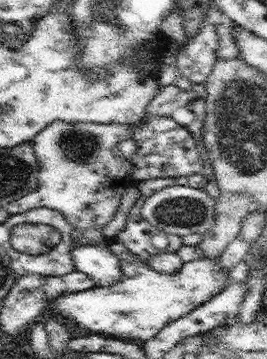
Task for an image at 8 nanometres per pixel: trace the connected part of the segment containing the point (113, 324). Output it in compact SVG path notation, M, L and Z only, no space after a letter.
M111 240L109 248L119 259L122 274L120 280L110 287L96 285L89 290L56 296L49 302L52 305L50 306L50 312L52 312L54 317L60 316L66 320L74 320L80 328L92 330L95 334L104 334L127 341L132 341L134 338L147 341L156 336L170 322L175 322L178 318L188 315L192 310L202 306L203 302L212 299L220 292L224 292L224 287L227 285L228 273L222 273L217 268L217 260L219 258L214 261L200 259L186 262L179 272L166 275L152 271L147 262L139 260L130 252L127 252L121 243Z

